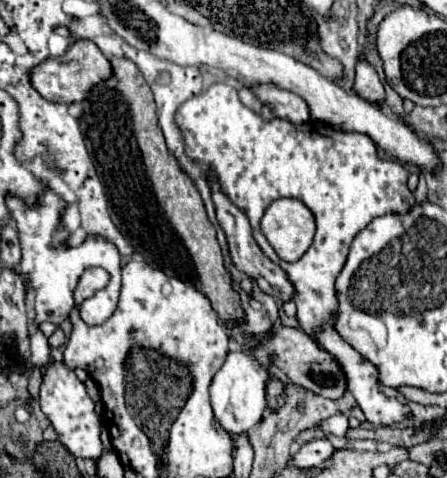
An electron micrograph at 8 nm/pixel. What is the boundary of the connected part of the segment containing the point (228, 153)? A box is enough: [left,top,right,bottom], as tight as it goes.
[176,82,414,426]

